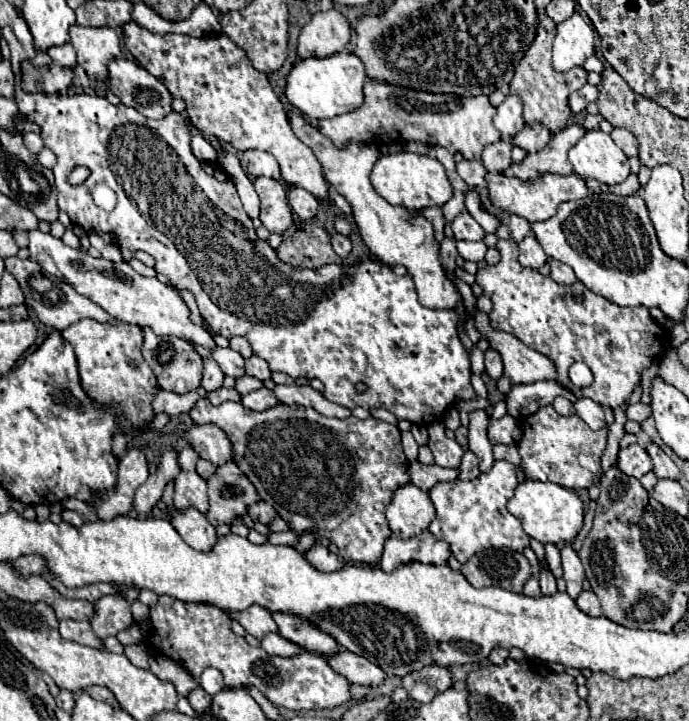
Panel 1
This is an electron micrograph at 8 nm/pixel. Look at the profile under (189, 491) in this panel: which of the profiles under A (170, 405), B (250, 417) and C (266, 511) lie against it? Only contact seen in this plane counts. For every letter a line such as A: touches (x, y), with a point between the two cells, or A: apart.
A: apart
B: apart
C: apart

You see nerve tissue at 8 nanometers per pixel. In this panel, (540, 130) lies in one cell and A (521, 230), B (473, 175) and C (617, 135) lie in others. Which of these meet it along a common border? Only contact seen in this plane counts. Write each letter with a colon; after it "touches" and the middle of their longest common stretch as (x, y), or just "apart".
A: apart
B: apart
C: apart

